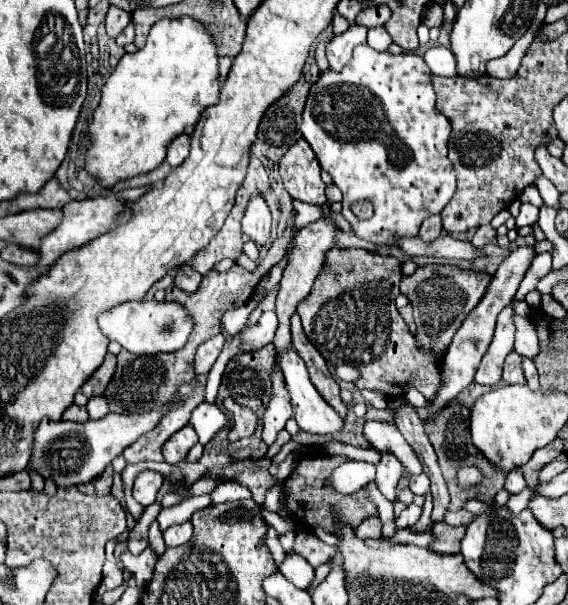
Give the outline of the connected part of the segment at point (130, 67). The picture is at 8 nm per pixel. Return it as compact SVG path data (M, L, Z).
M161 19L151 27L147 43L133 55L123 55L101 89L99 105L89 125L89 145L85 171L97 179L103 189L113 189L129 177L149 173L167 157L169 141L179 137L185 127L195 125L205 107L219 101L219 69L211 33L195 19Z

